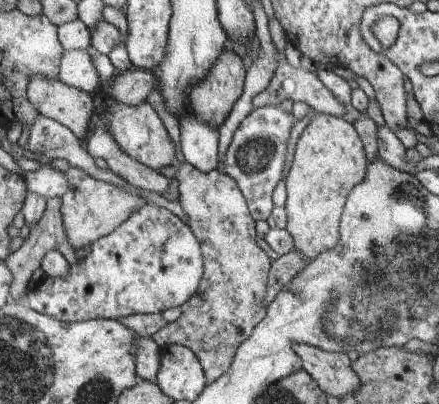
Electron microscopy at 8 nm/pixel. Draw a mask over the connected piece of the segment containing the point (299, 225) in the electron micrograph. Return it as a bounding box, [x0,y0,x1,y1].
[285,112,368,260]

